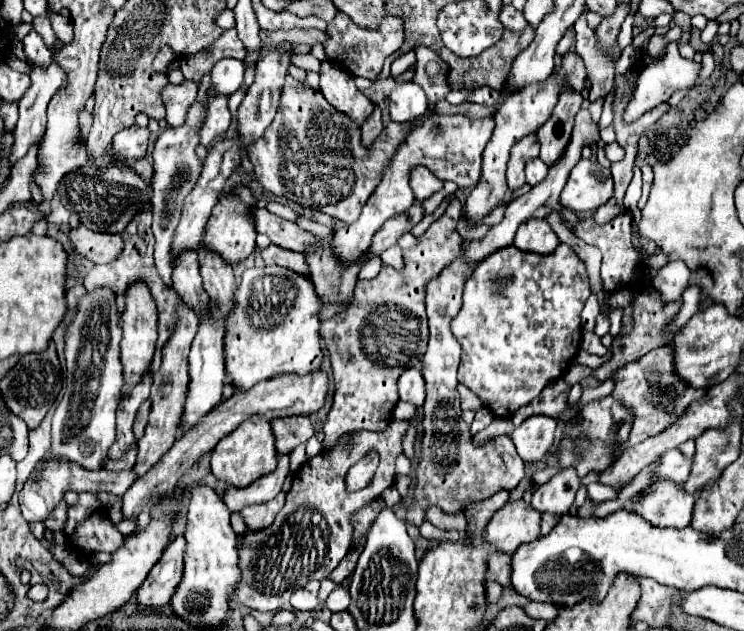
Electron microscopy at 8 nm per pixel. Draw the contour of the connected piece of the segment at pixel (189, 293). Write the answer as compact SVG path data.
M182 251L174 263L174 289L176 293L192 305L192 309L202 315L208 309L208 293L202 287L200 269L196 265L196 251Z

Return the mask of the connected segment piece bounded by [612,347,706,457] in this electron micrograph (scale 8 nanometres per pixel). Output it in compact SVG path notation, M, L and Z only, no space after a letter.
M662 347L662 349L654 349L648 355L644 355L640 361L632 363L632 365L624 365L624 369L620 369L620 373L616 373L616 377L612 377L616 381L616 389L614 389L614 397L624 401L624 405L628 405L634 413L636 413L636 421L632 423L632 431L630 431L630 439L614 449L614 457L618 457L622 453L624 447L628 445L636 445L640 441L644 441L646 437L658 435L660 431L668 429L672 425L672 421L676 421L686 407L692 401L698 401L700 397L704 397L704 389L688 389L686 385L680 385L680 381L672 381L672 349L670 347Z

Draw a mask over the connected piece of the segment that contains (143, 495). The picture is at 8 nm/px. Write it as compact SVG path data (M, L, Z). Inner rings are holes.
M312 371L312 373L304 375L304 377L300 377L300 375L284 375L284 377L276 377L272 381L262 381L260 385L254 385L252 389L248 389L248 393L236 393L230 399L222 401L214 411L204 415L192 429L188 429L180 439L176 439L174 445L162 455L162 459L156 465L152 465L152 469L146 475L136 479L136 483L124 495L124 517L138 515L140 509L152 497L166 497L168 493L172 493L172 489L176 487L178 479L192 465L196 465L198 459L204 453L212 451L222 437L232 433L236 429L236 425L240 425L248 417L266 415L266 419L272 421L272 419L278 419L278 417L310 415L310 413L316 413L324 405L326 391L328 391L326 373L324 371Z

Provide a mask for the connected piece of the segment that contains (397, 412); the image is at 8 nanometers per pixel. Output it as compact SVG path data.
M398 401L396 407L394 407L394 417L396 419L410 421L414 417L414 413L416 413L416 407L414 405L408 405L408 403L402 403L402 401Z

